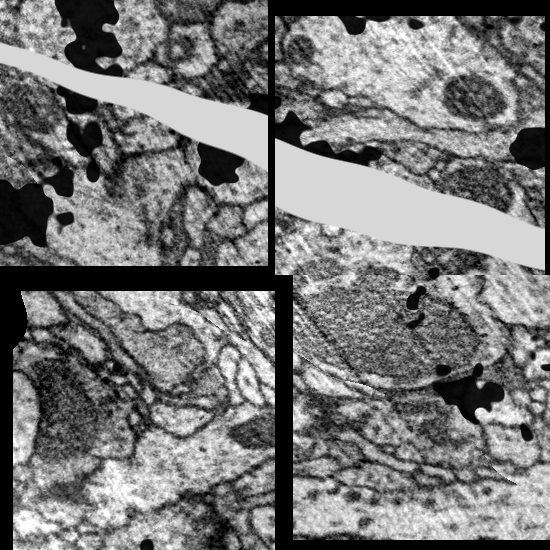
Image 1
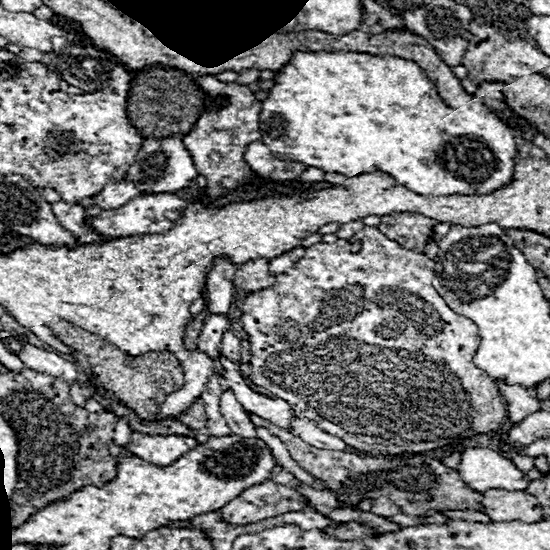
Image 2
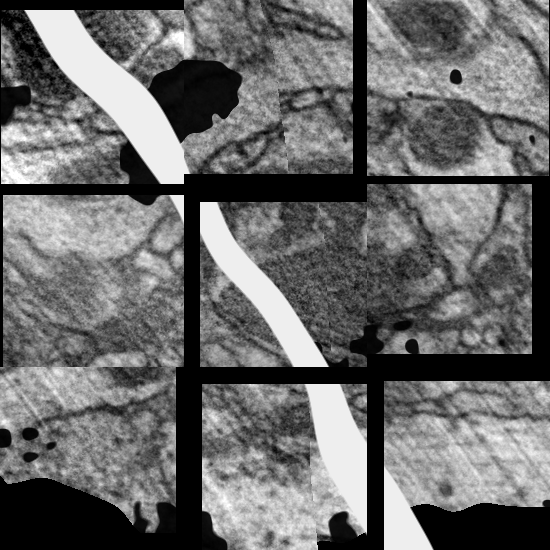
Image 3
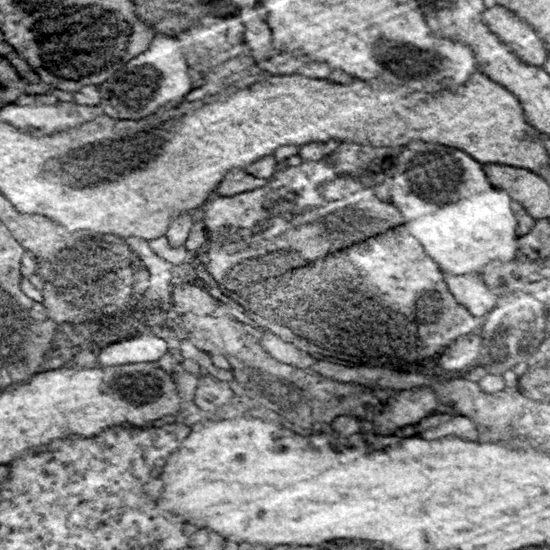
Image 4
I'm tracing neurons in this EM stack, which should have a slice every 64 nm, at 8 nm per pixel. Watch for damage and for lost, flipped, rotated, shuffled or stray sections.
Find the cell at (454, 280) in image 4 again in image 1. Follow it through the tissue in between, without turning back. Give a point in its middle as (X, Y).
(522, 342)

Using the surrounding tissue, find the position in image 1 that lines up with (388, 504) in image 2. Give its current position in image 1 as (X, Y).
(409, 452)

